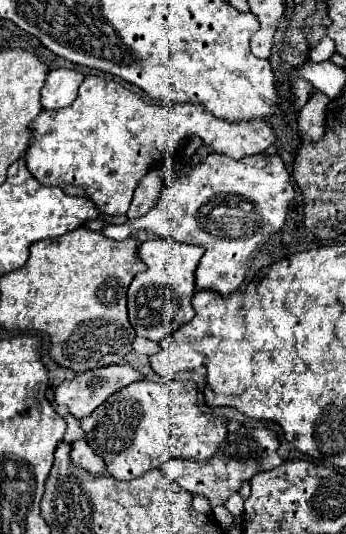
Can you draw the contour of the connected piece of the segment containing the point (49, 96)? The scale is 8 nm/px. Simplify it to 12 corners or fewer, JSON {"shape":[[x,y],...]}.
{"shape":[[78,70],[48,72],[42,108],[70,106],[84,76]]}

